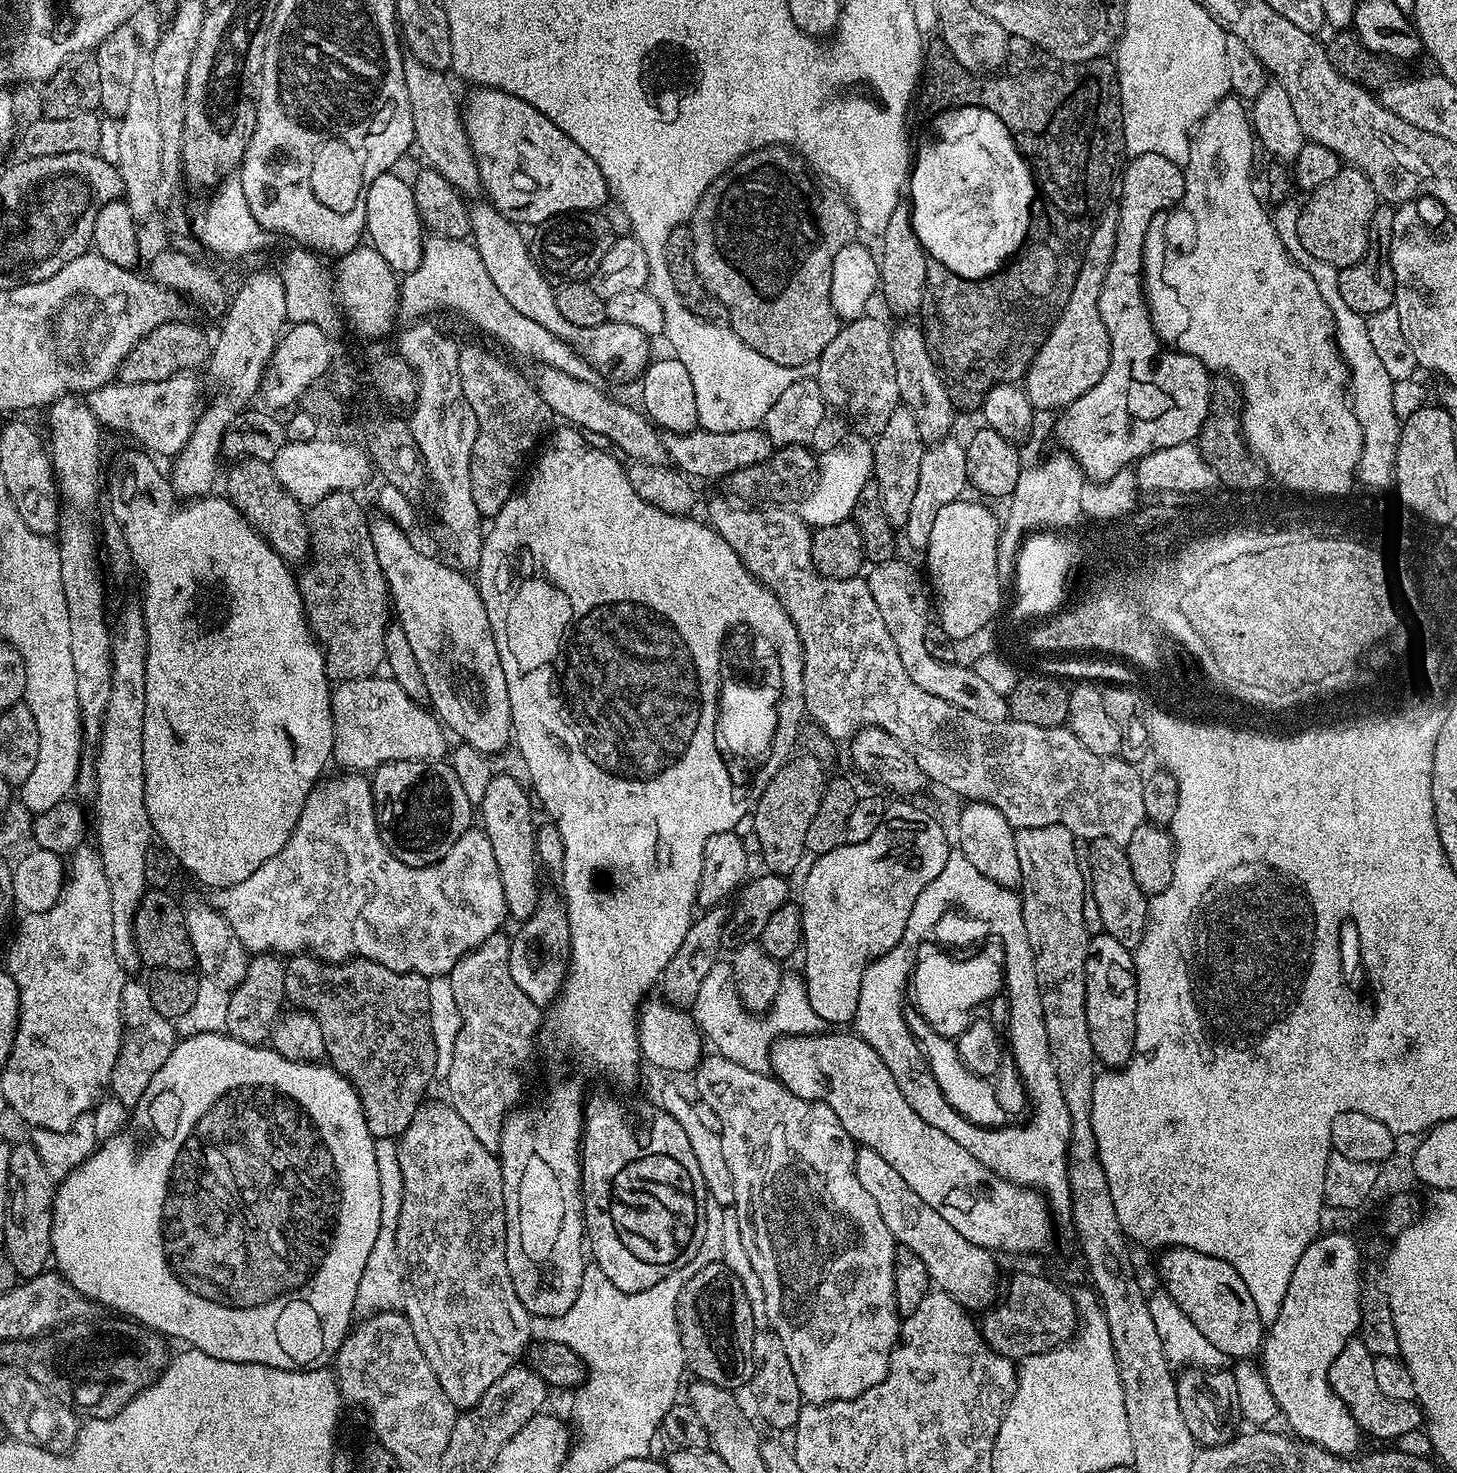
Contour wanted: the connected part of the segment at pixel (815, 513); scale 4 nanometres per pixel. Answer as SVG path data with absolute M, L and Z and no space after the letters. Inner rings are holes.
M859 434L853 437L853 440L834 445L825 456L819 457L816 482L809 490L808 497L798 505L801 520L813 530L849 519L858 502L858 494L862 494L862 490L873 479L872 444Z

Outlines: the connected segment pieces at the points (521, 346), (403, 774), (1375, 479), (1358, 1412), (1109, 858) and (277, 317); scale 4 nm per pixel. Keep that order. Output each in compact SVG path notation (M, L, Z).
M429 235L424 241L424 257L418 270L403 277L400 303L403 311L408 312L426 312L434 308L449 308L452 312L458 312L473 320L482 331L489 332L498 343L505 344L514 355L533 360L536 366L557 368L570 378L591 384L596 384L602 376L602 372L592 367L576 348L560 341L545 327L538 326L533 319L518 314L502 298L501 291L494 286L493 279L486 272L486 265L472 242Z
M395 760L389 764L382 764L379 768L375 769L371 773L370 783L372 786L372 801L376 803L376 819L381 829L386 833L386 840L391 847L394 858L406 862L406 866L425 868L431 864L436 864L452 849L454 842L458 842L458 838L462 838L462 834L473 827L472 812L474 814L474 806L470 802L470 798L466 798L466 793L462 791L462 785L458 783L458 774L454 774L451 763L433 762L431 760Z
M1296 198L1283 200L1275 205L1271 215L1274 226L1278 230L1278 238L1282 238L1282 246L1286 246L1288 253L1297 262L1303 264L1304 269L1314 278L1318 286L1318 294L1326 298L1326 306L1330 306L1332 317L1336 323L1336 344L1340 347L1346 366L1348 367L1348 392L1358 422L1364 431L1364 449L1358 469L1359 483L1391 485L1396 471L1396 451L1400 441L1401 417L1396 417L1396 392L1390 374L1382 367L1378 353L1370 342L1370 330L1365 317L1359 312L1350 310L1346 302L1342 302L1342 294L1338 290L1339 271L1334 266L1314 258L1302 246L1302 238L1298 238L1298 218L1300 217L1301 201Z
M1354 1338L1342 1346L1342 1354L1334 1358L1328 1371L1328 1381L1342 1398L1344 1405L1350 1410L1354 1422L1365 1437L1373 1436L1376 1440L1396 1440L1399 1436L1408 1436L1416 1427L1421 1427L1422 1413L1419 1403L1411 1400L1395 1400L1386 1398L1382 1390L1378 1390L1378 1382L1374 1382L1374 1357L1359 1338Z
M1098 838L1087 841L1086 848L1086 880L1090 885L1090 895L1094 902L1098 902L1098 910L1102 913L1104 932L1110 938L1118 938L1122 946L1134 950L1140 945L1144 928L1148 924L1149 897L1145 896L1138 882L1134 882L1127 851L1121 845L1106 838Z
M256 272L253 276L248 276L240 284L240 289L234 292L231 297L228 311L222 317L224 325L220 328L220 337L216 340L216 345L212 348L212 357L208 360L208 372L224 387L224 392L216 392L212 396L212 401L197 415L196 425L186 442L186 446L171 461L172 472L170 479L172 489L176 491L180 498L199 498L207 496L213 491L216 484L216 467L222 461L221 448L223 446L224 431L232 423L237 415L243 412L248 403L247 400L254 397L260 390L260 379L264 377L264 370L268 366L268 359L274 354L276 343L280 340L286 325L289 323L286 314L286 290L282 286L279 275L272 272Z

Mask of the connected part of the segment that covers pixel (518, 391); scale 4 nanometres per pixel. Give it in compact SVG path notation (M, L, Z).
M476 344L460 348L458 374L462 378L462 394L466 394L466 402L470 402L470 410L474 410L474 418L478 422L474 450L470 454L470 486L474 506L478 506L481 517L495 518L514 495L516 475L528 451L540 439L540 443L545 439L549 431L548 423L553 423L554 417L550 406L542 402L539 392L529 381L527 384L494 353Z

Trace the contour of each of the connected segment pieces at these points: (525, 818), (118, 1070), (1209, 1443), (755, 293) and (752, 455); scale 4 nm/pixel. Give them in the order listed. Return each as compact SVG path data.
M497 773L486 790L486 797L478 806L479 813L482 812L482 831L490 839L499 877L502 878L509 915L518 922L528 920L542 899L542 891L540 892L536 882L537 825L532 822L531 803L533 804L531 795L514 777Z
M136 978L129 979L122 990L122 1022L124 1033L114 1070L108 1079L108 1088L114 1099L131 1110L142 1098L146 1086L150 1086L150 1078L154 1078L154 1074L162 1070L166 1058L170 1058L170 1054L176 1049L178 1033L173 1021L154 1010L147 983L140 981L139 984Z
M1188 1366L1183 1370L1184 1373L1179 1373L1176 1376L1176 1393L1178 1394L1178 1410L1182 1410L1182 1418L1186 1422L1186 1427L1190 1429L1190 1434L1196 1439L1197 1445L1205 1448L1213 1448L1219 1444L1225 1444L1228 1440L1232 1439L1234 1433L1237 1431L1236 1423L1241 1423L1242 1417L1240 1414L1240 1403L1238 1402L1238 1382L1236 1381L1235 1371L1232 1370L1207 1370L1203 1372L1203 1367L1200 1366Z
M782 144L766 146L754 150L754 155L744 160L739 168L733 169L732 175L720 180L716 188L712 188L708 196L704 196L704 204L700 204L700 212L696 212L696 261L700 272L704 273L704 278L716 293L719 293L722 304L726 306L728 311L726 320L733 334L742 338L742 342L746 342L750 350L758 350L762 358L770 358L770 362L778 362L778 366L798 369L803 369L804 364L815 365L826 350L826 346L830 346L830 342L834 342L834 338L840 333L842 321L831 302L830 278L834 270L834 258L838 258L838 250L853 243L858 236L856 211L852 209L851 203L839 191L827 192L826 189L819 188L815 179L817 180L817 177L806 167L803 156Z
M743 428L733 432L669 432L663 437L668 459L681 472L693 478L716 480L728 476L734 470L751 464L760 464L774 451L772 439L760 428Z

